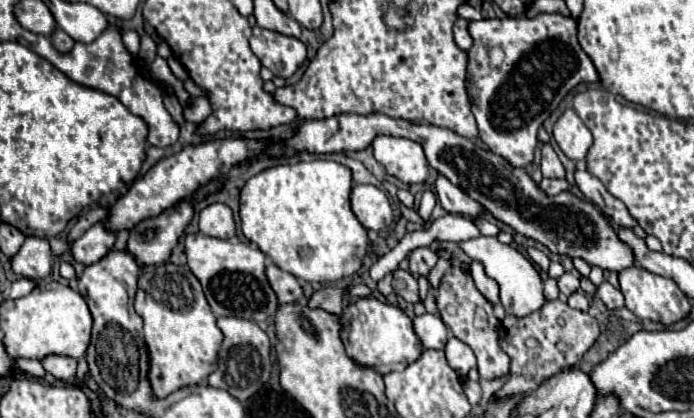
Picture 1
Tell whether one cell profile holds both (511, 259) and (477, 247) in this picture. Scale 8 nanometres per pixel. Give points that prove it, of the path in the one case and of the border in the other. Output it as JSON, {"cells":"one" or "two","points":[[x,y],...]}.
{"cells":"one","points":[[494,258]]}

